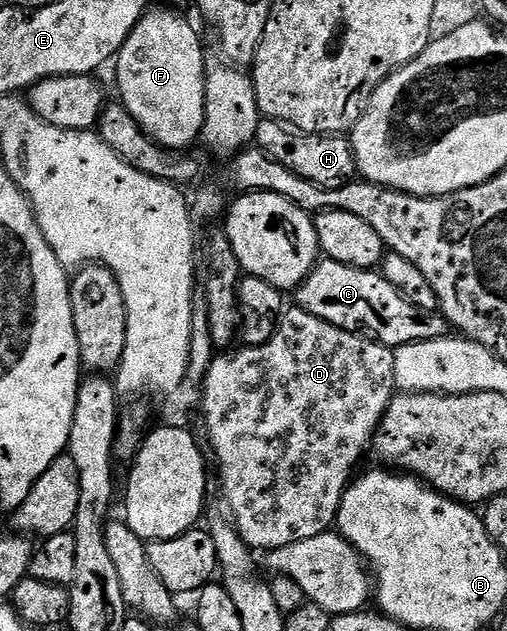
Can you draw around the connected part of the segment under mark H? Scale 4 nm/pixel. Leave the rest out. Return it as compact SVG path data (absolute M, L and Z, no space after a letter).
M259 118L254 134L256 145L272 161L280 161L284 169L292 169L296 177L312 181L324 189L340 189L355 182L358 175L358 162L354 156L353 142L345 134L307 135L305 131L296 131L279 119Z

